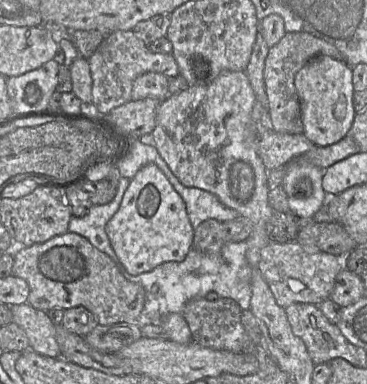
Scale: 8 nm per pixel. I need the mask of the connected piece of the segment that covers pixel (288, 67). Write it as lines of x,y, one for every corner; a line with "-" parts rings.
302,31
286,32
276,45
269,48
264,68
264,80
268,96
268,113
274,131
285,134
304,134
301,105
294,79
296,73
306,63
320,55
344,61
343,55
333,44

